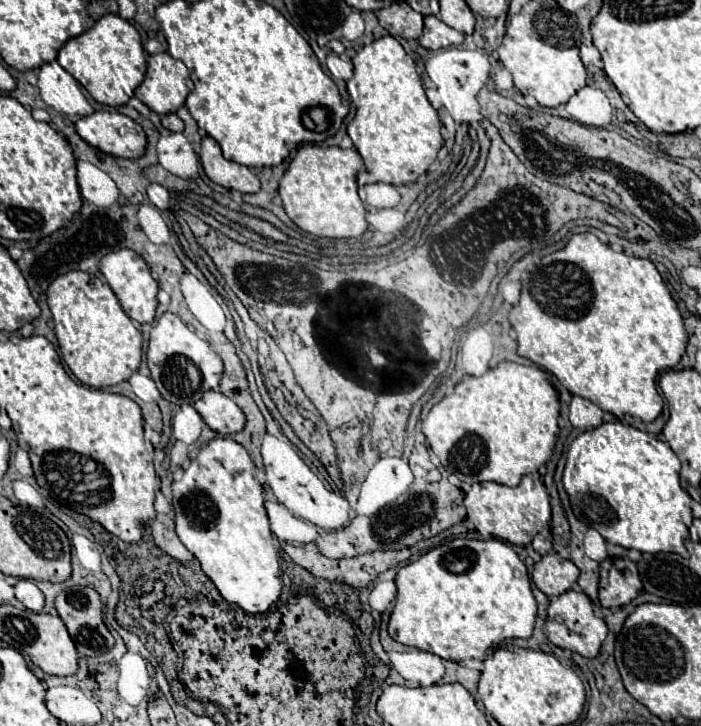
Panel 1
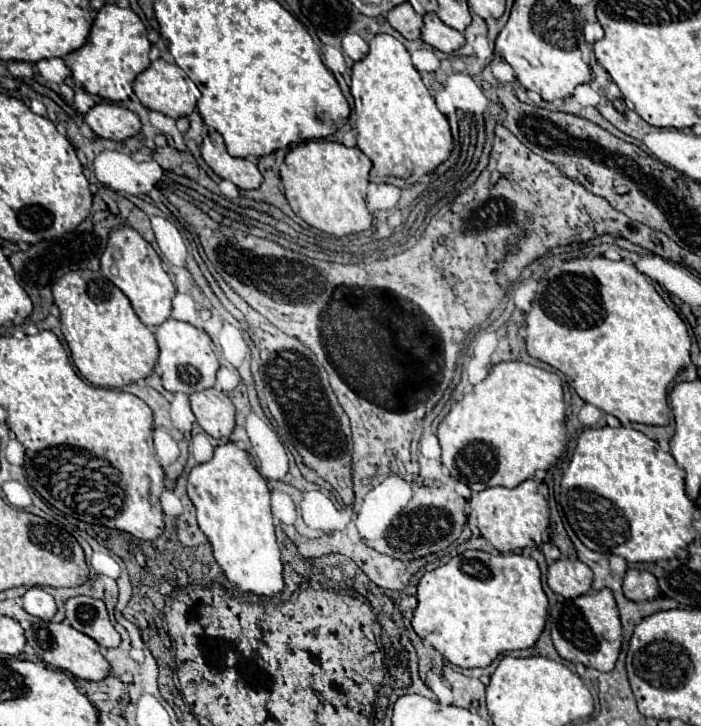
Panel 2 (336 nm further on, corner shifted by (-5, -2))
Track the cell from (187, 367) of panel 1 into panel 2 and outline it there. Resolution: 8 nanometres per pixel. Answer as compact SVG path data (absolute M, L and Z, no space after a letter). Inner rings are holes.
M176 319L164 321L156 331L156 341L160 347L160 373L162 373L162 385L164 389L176 393L190 395L194 391L210 389L216 383L216 371L218 371L218 359L212 347L212 341L206 331L196 329L190 323L182 323Z

